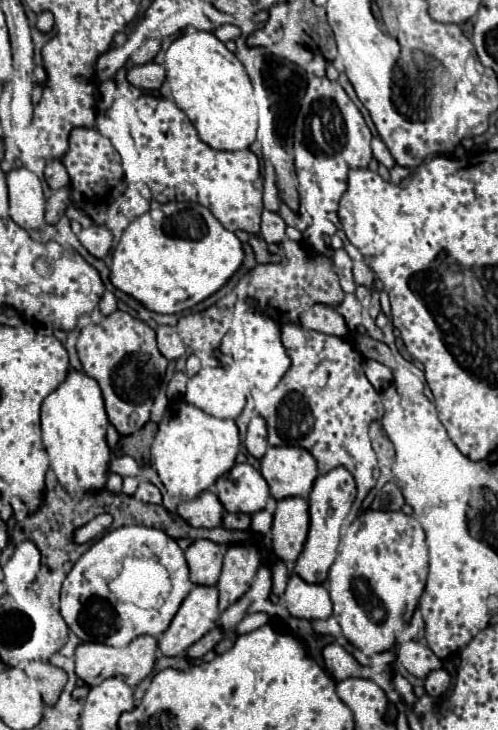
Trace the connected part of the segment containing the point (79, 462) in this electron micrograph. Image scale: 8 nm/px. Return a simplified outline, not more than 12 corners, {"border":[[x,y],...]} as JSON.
{"border":[[69,371],[41,405],[41,435],[67,493],[107,483],[99,383]]}

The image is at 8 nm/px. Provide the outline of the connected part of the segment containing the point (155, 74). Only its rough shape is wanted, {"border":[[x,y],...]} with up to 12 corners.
{"border":[[159,63],[131,65],[127,81],[139,89],[159,89],[165,81]]}

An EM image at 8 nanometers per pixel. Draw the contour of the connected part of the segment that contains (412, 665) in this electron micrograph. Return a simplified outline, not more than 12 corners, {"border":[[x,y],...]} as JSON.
{"border":[[399,643],[397,661],[415,677],[423,679],[441,669],[425,643]]}

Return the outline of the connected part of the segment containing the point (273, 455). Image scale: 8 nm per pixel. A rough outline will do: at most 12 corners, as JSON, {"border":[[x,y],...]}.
{"border":[[269,447],[259,471],[273,499],[307,499],[317,461],[301,447]]}

